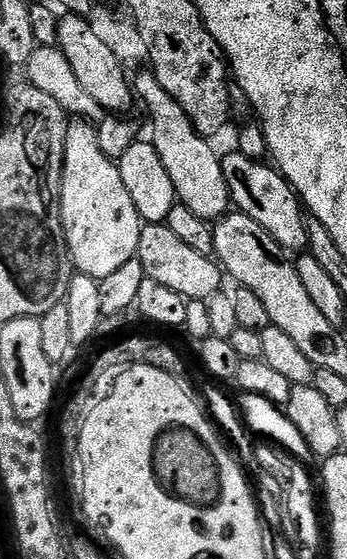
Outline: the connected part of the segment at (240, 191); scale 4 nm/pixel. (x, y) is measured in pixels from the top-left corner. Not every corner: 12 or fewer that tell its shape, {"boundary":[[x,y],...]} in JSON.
{"boundary":[[240,152],[221,167],[231,204],[289,254],[307,250],[288,177]]}

